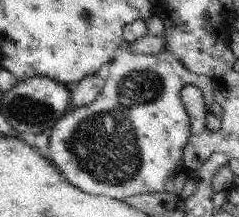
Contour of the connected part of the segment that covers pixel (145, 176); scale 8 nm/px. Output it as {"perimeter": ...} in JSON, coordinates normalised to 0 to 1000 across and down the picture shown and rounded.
{"perimeter":[[[502,226],[473,281],[456,286],[456,346],[406,456],[356,493],[289,507],[205,608],[201,728],[264,788],[289,843],[356,889],[494,922],[649,880],[724,885],[749,903],[799,802],[766,751],[770,687],[795,627],[791,530],[753,452],[753,419],[774,392],[816,392],[841,410],[866,502],[862,590],[887,608],[916,604],[929,544],[887,498],[904,401],[895,369],[799,336],[715,240],[569,249]]]}

